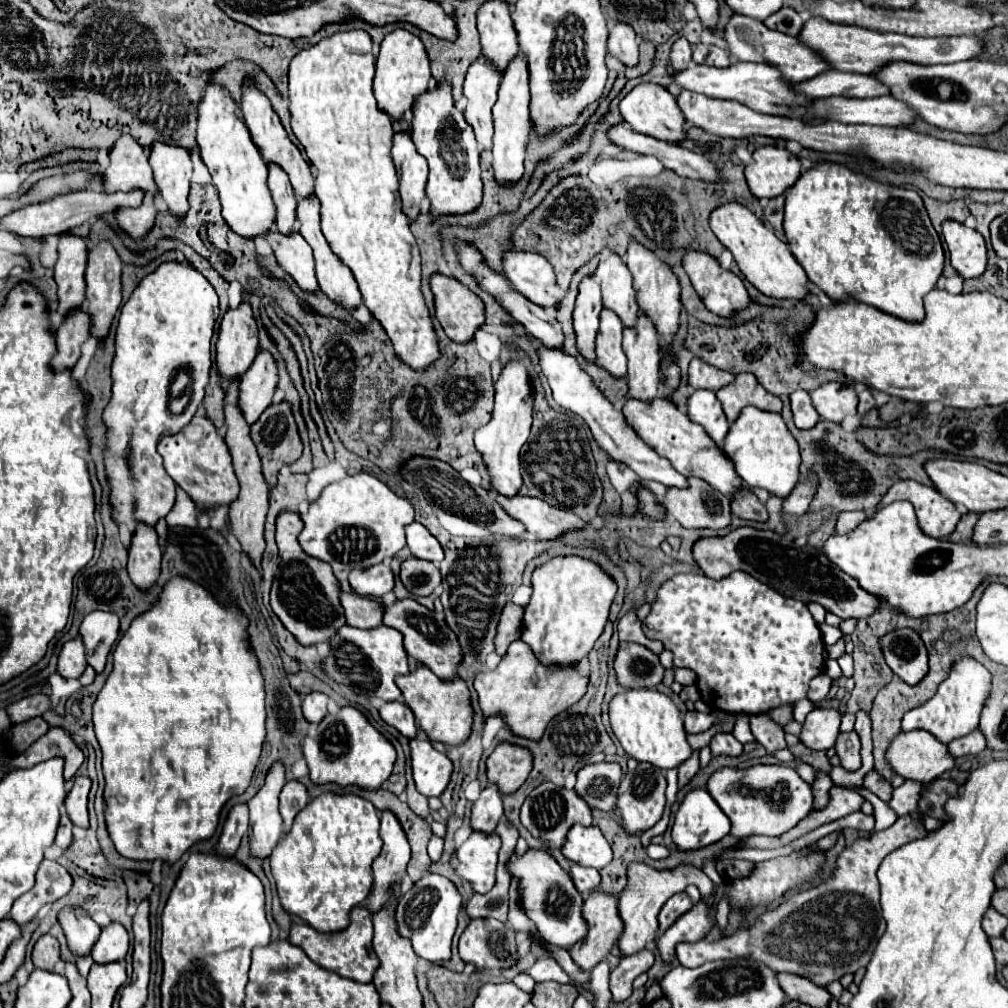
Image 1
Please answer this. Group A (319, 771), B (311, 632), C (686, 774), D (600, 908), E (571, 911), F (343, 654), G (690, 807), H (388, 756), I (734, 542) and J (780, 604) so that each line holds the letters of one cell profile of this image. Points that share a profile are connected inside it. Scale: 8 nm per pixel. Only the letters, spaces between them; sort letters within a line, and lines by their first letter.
A H
B
C
D
E
F
G
I
J

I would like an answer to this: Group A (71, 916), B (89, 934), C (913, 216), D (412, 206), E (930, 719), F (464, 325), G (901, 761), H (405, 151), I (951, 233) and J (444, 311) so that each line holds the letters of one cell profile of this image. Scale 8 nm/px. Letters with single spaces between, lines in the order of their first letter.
A B
C
D H
E
F J
G
I

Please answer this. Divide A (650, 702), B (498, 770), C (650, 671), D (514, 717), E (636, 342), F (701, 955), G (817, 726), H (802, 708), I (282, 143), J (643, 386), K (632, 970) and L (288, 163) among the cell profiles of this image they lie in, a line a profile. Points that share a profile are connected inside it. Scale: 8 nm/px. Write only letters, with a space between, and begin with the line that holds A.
A
B
C
D
E J
F
G
H
I L
K

